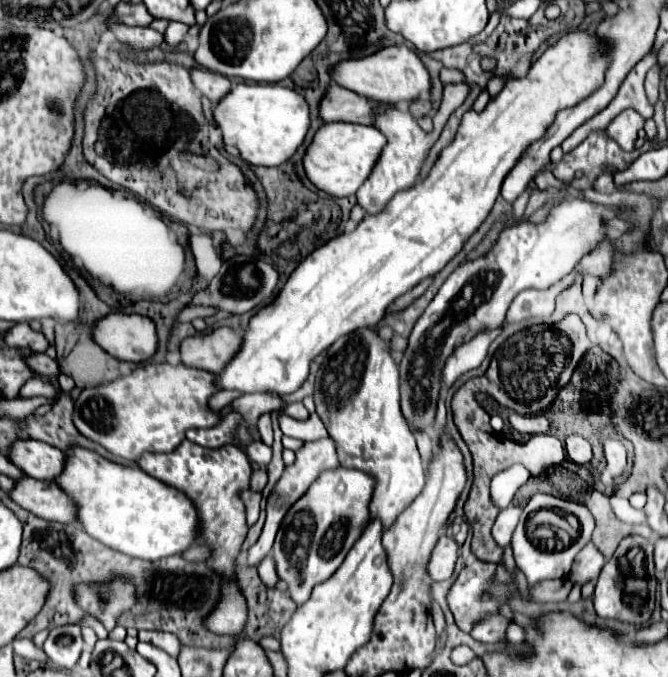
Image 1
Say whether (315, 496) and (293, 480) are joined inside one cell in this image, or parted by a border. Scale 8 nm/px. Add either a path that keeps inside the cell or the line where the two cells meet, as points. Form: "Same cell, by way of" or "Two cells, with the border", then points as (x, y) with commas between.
Two cells, with the border (272, 553), (277, 532), (283, 518), (286, 516), (287, 510), (307, 492), (309, 486), (319, 477), (321, 472), (335, 469), (340, 465)

